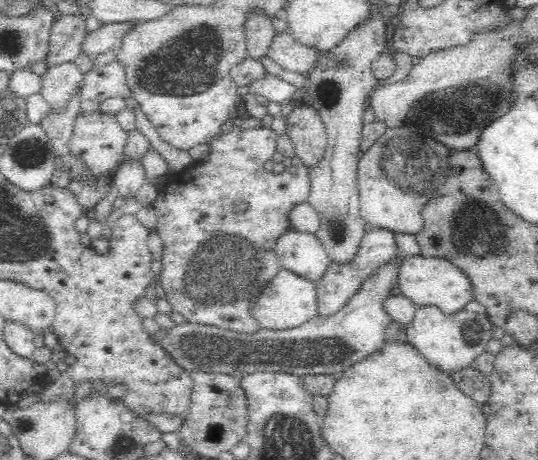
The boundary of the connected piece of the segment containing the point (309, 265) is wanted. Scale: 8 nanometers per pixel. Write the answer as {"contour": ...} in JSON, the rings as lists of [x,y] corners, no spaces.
{"contour":[[[293,230],[278,238],[274,252],[281,268],[315,284],[326,274],[331,262],[326,247],[315,234]]]}

